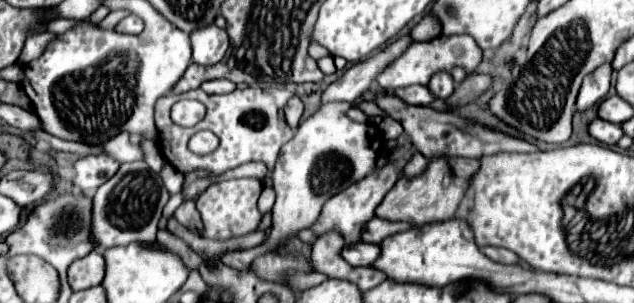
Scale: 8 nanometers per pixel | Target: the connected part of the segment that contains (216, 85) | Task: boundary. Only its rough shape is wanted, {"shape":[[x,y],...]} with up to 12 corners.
{"shape":[[218,78],[200,88],[208,94],[226,94],[236,88],[232,80]]}

